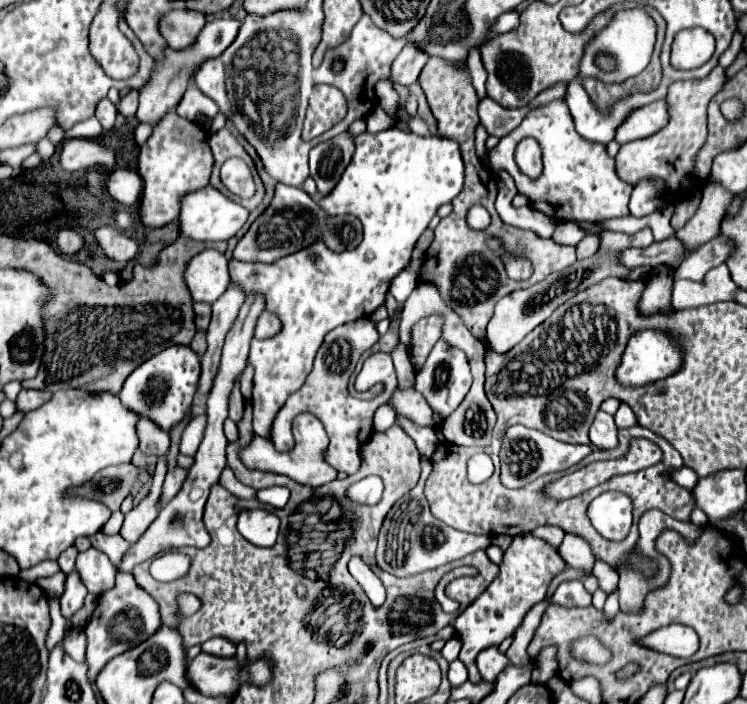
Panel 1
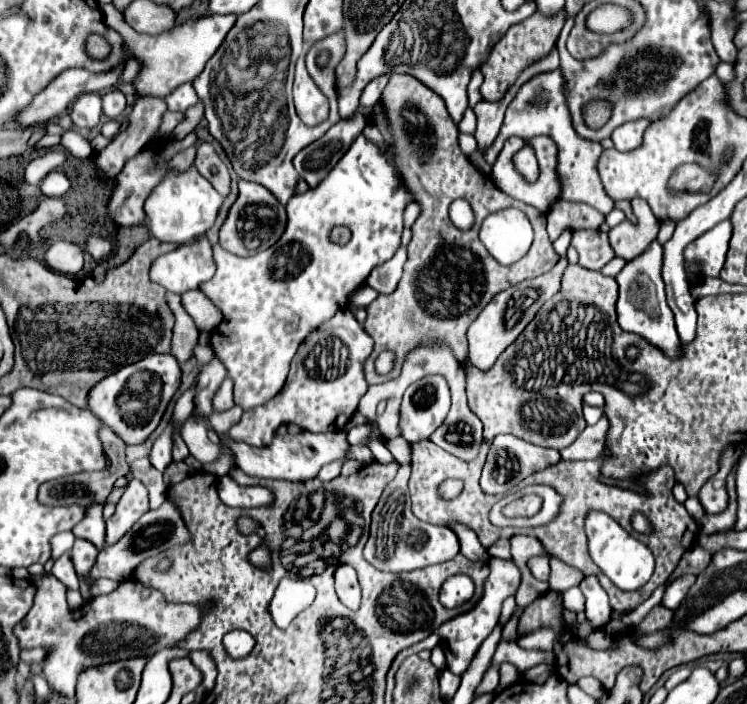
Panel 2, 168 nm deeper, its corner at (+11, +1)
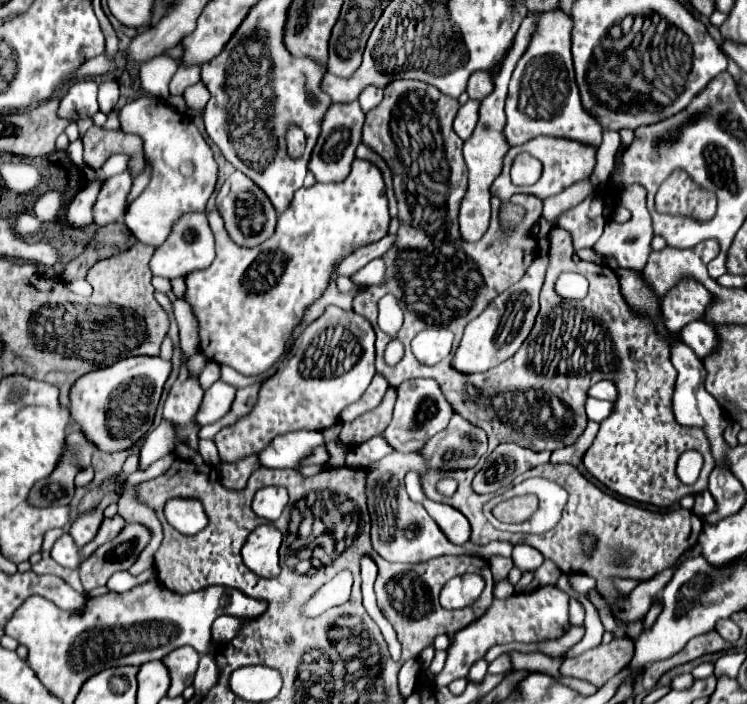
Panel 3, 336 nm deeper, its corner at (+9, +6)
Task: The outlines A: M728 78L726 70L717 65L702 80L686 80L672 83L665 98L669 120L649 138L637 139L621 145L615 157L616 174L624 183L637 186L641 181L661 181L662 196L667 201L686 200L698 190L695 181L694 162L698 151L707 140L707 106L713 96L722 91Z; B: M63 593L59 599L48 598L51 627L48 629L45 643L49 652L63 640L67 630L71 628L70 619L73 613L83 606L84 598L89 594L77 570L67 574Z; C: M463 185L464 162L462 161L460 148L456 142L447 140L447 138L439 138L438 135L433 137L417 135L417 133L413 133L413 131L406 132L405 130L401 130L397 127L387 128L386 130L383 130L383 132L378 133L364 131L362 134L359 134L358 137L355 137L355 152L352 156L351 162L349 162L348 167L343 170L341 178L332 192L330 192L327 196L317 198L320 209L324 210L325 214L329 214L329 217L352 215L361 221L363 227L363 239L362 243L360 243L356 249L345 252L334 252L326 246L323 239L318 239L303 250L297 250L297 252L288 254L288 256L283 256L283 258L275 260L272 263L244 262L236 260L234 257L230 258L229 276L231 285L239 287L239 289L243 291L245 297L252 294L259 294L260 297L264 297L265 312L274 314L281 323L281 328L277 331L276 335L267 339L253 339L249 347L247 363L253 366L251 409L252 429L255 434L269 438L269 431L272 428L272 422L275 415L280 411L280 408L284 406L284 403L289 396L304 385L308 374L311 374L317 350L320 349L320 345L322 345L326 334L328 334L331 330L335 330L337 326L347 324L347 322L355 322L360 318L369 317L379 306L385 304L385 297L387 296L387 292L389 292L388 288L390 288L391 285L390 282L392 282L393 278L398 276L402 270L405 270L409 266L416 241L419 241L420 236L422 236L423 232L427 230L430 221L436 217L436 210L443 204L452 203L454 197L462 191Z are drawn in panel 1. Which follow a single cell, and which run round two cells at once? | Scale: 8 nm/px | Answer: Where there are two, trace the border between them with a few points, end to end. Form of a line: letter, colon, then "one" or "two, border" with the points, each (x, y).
A: one
B: two, border (59, 598), (60, 613), (67, 620), (67, 629)
C: one

